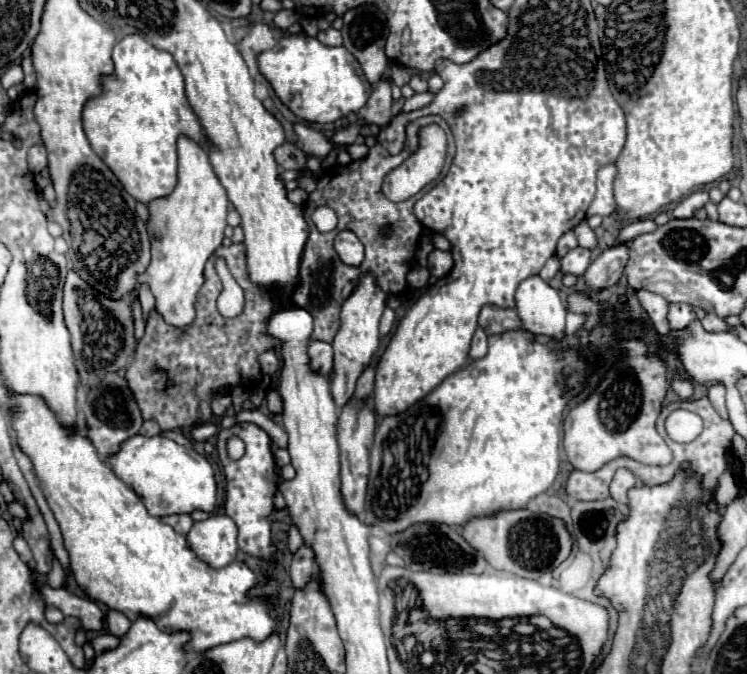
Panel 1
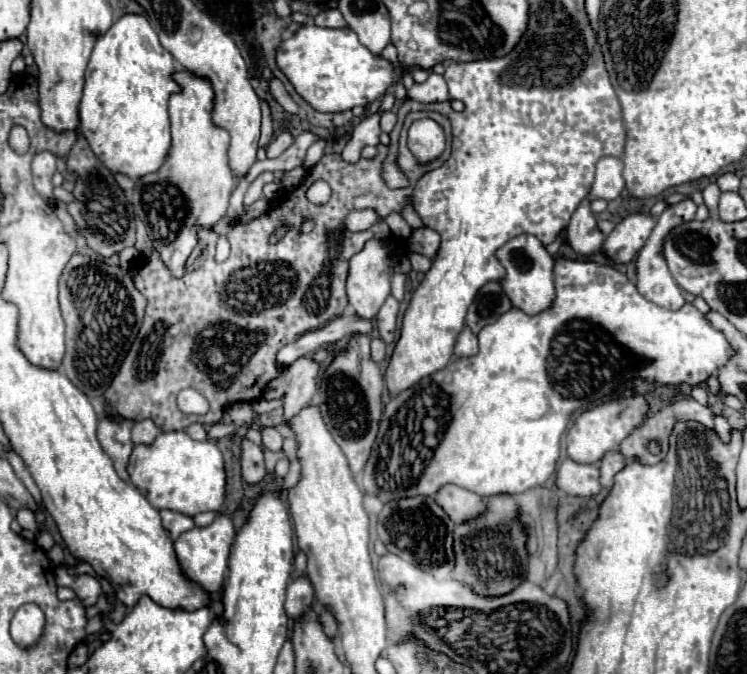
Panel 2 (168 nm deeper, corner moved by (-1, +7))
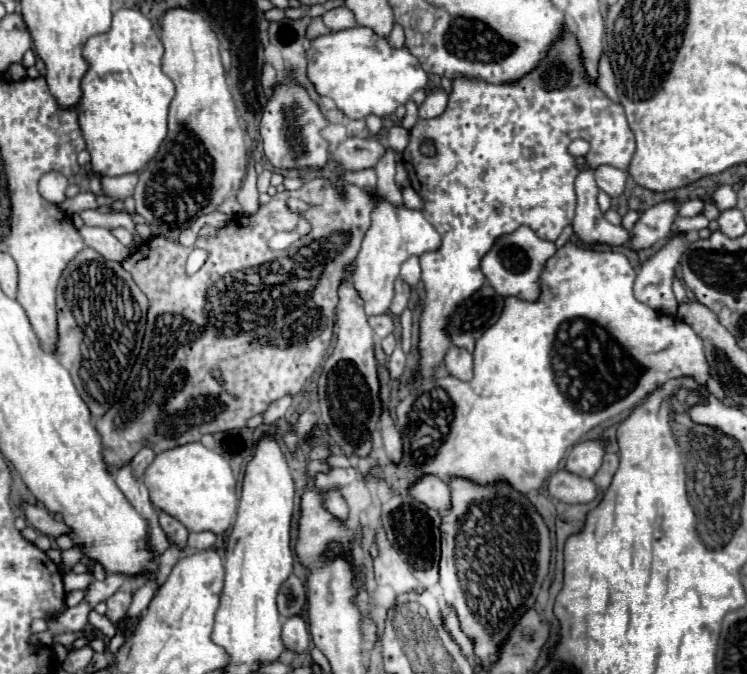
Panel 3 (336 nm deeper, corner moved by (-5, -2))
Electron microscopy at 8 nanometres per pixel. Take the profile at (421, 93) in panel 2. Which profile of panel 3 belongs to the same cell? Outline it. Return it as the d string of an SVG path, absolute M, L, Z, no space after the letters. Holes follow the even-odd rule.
M432 88L426 100L420 104L420 118L436 118L444 112L448 104L448 94L442 88Z

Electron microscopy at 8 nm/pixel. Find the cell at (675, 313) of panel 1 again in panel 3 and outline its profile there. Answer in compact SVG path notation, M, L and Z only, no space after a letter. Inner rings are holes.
M672 234L656 254L652 254L640 268L634 282L634 296L652 310L668 316L678 316L678 302L672 292L674 270L686 248L686 234Z

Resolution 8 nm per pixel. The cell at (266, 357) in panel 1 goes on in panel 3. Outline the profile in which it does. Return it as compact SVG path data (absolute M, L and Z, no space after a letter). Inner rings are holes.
M390 314L370 316L370 318L368 318L368 324L372 326L372 330L374 330L374 334L376 334L378 338L386 338L386 336L392 334L392 330L394 330L394 320L392 320Z

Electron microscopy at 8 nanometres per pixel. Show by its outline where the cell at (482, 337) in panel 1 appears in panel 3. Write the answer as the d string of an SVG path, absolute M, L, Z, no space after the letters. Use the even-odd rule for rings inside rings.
M450 346L444 364L448 368L448 372L460 380L470 380L474 376L474 358L466 348L458 348L458 346Z

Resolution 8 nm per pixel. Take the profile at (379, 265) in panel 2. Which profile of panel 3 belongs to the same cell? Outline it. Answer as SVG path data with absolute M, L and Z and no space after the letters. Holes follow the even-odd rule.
M378 198L378 206L372 212L372 226L364 236L360 254L354 262L352 284L364 302L368 316L386 314L394 298L394 280L400 274L400 264L408 256L420 256L424 252L436 252L442 240L432 224L418 210L408 210L404 206L394 208L384 198Z

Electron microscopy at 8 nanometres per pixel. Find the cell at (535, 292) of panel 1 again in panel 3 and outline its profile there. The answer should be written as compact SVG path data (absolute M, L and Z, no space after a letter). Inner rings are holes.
M518 228L516 232L508 236L500 236L496 244L492 246L492 252L488 252L480 264L484 276L500 292L500 296L516 296L526 302L536 302L540 298L540 274L544 270L544 264L548 258L556 254L554 242L540 240L530 228Z

